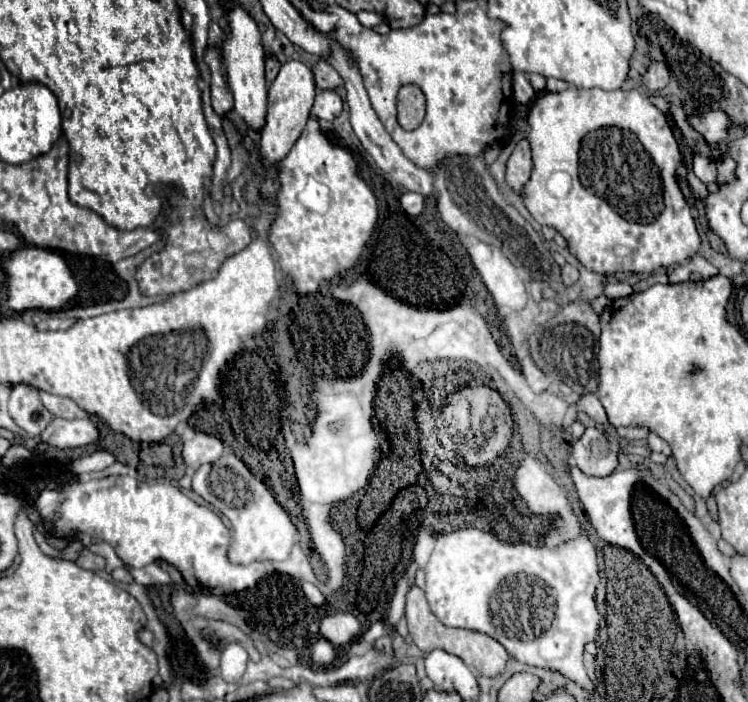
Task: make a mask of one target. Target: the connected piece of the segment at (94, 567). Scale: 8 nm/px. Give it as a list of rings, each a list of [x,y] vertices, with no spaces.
[[[83,549],[79,559],[77,559],[77,565],[83,567],[83,569],[89,569],[89,571],[101,571],[105,567],[105,559],[95,555],[95,553],[91,553],[89,549]]]

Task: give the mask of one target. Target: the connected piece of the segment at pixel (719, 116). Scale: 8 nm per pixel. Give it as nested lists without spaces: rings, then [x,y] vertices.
[[[711,111],[703,115],[695,115],[689,119],[691,125],[705,135],[707,143],[719,143],[721,139],[727,137],[729,129],[729,117],[723,111]]]

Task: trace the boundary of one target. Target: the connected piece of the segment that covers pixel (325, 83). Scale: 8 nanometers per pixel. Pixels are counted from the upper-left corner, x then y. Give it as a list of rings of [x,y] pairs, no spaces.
[[[319,59],[317,65],[313,67],[313,77],[315,77],[315,87],[317,89],[335,89],[339,85],[343,85],[341,75],[333,69],[331,63],[327,63],[327,59]]]

